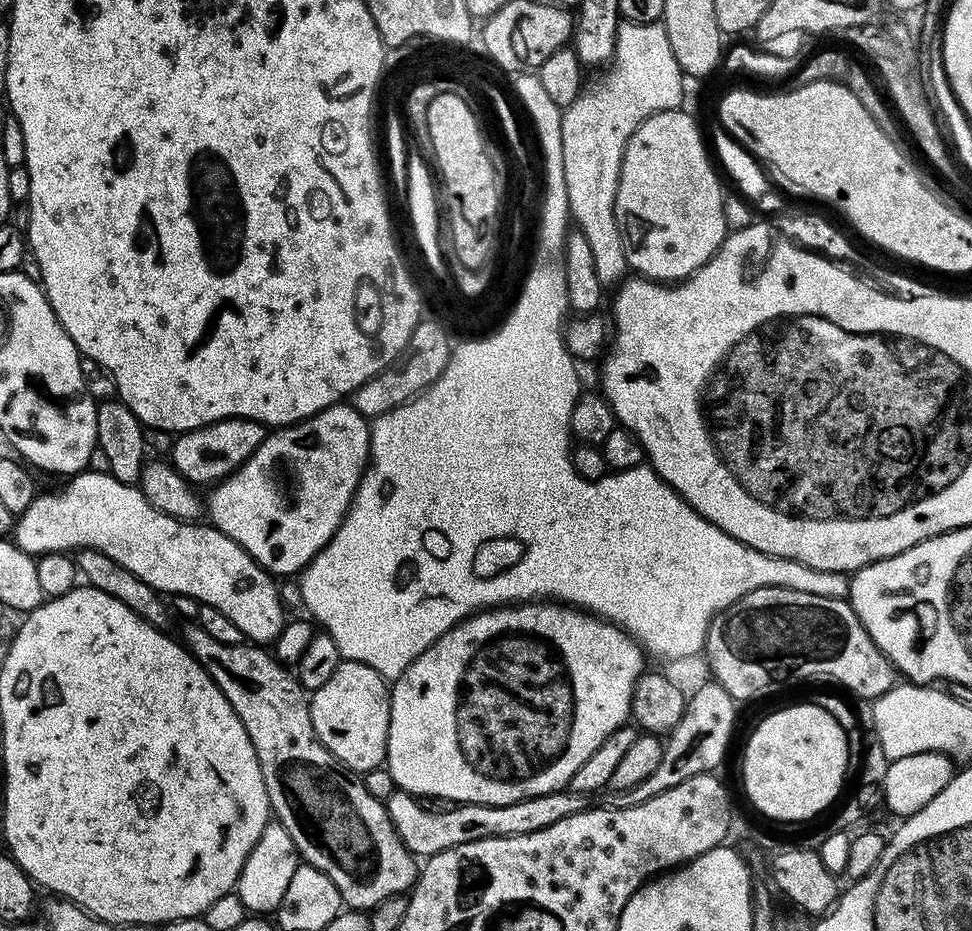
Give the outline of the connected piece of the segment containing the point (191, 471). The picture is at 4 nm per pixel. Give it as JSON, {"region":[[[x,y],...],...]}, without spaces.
{"region":[[[226,418],[189,432],[179,433],[173,439],[176,441],[172,444],[170,463],[189,484],[211,486],[237,472],[269,435],[269,429],[265,425],[250,418]]]}

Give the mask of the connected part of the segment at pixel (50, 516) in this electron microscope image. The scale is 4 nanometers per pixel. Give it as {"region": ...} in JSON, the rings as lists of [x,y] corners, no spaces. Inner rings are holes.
{"region":[[[85,470],[76,473],[65,484],[68,485],[61,492],[41,491],[15,521],[14,543],[24,552],[39,558],[48,552],[71,553],[81,548],[93,548],[95,552],[106,554],[106,558],[118,562],[118,566],[126,566],[130,574],[142,578],[142,582],[161,594],[189,596],[200,605],[209,604],[214,606],[214,610],[222,610],[222,614],[226,614],[226,618],[242,630],[245,638],[257,645],[264,646],[275,641],[276,635],[284,629],[286,615],[280,592],[276,589],[277,581],[272,573],[254,562],[252,555],[226,534],[204,522],[189,522],[162,514],[146,502],[136,484],[118,482],[118,478],[107,472]]]}

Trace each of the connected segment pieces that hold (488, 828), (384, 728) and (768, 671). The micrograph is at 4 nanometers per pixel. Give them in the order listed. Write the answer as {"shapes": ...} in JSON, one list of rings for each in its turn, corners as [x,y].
{"shapes":[[[[561,790],[542,794],[534,798],[526,798],[522,802],[514,802],[506,806],[497,804],[456,804],[448,806],[445,812],[431,812],[423,808],[421,801],[411,792],[395,791],[386,801],[388,817],[398,834],[398,838],[408,851],[417,858],[427,858],[442,850],[450,850],[454,846],[462,846],[466,842],[478,842],[482,838],[506,838],[534,834],[546,826],[554,826],[554,822],[562,822],[562,818],[570,818],[574,814],[585,811],[586,797],[577,792]]],[[[344,660],[321,688],[311,693],[312,721],[318,738],[347,768],[357,774],[381,767],[388,755],[390,706],[389,681],[362,662]]],[[[759,588],[750,594],[746,594],[738,602],[734,602],[723,612],[712,618],[712,625],[708,628],[708,642],[706,645],[706,657],[708,664],[712,667],[715,683],[721,684],[724,689],[732,695],[732,699],[737,702],[743,700],[756,700],[759,696],[764,696],[767,692],[775,690],[779,684],[792,684],[795,680],[833,680],[836,684],[841,684],[844,688],[849,688],[856,696],[861,696],[864,700],[872,700],[875,696],[884,696],[892,688],[892,683],[898,680],[898,673],[893,668],[892,663],[882,654],[882,650],[870,638],[870,634],[862,626],[862,622],[856,617],[856,611],[852,609],[851,603],[847,599],[835,600],[822,594],[802,594],[802,590],[793,588]]]]}

